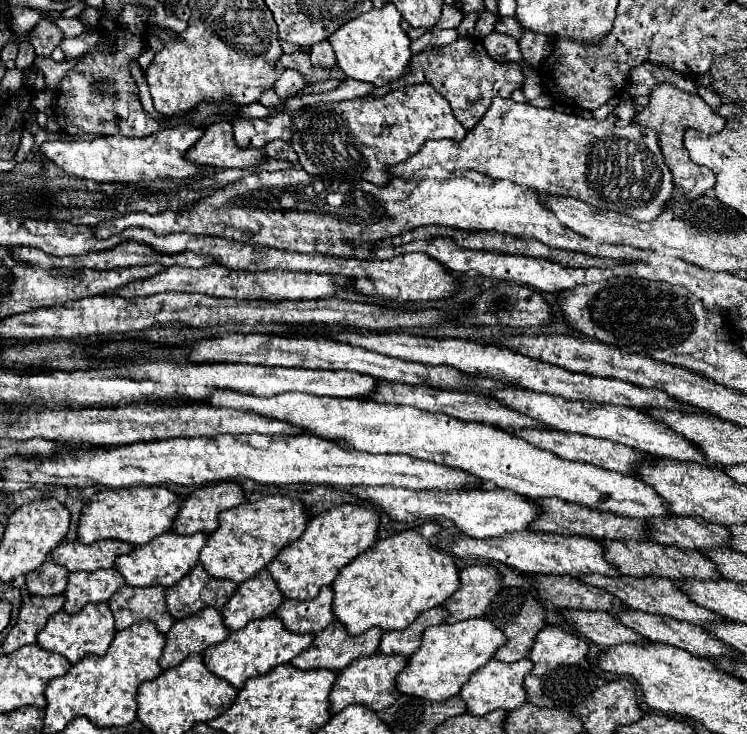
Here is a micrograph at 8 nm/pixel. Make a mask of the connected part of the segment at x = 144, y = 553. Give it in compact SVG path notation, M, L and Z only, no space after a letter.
M164 533L158 535L152 543L138 545L132 553L120 555L116 559L116 569L122 573L124 581L132 587L150 587L150 585L164 585L172 587L176 585L184 575L190 573L192 565L198 563L200 549L204 547L204 541L208 543L208 533L194 533L194 535L178 535L178 533Z

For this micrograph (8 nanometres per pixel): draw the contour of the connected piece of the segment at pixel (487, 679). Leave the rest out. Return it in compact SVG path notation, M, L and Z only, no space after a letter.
M522 659L522 661L516 661L516 663L506 663L506 661L488 661L484 667L480 667L476 671L476 675L470 677L468 685L464 685L464 689L460 691L460 695L464 697L466 701L466 707L468 707L468 713L472 715L486 715L494 709L506 709L506 711L512 711L520 705L526 703L526 691L524 691L524 677L532 671L534 663L532 659Z

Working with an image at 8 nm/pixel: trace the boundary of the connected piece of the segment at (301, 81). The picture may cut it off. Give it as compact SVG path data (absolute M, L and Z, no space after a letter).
M286 69L286 71L280 75L280 79L276 81L274 87L276 87L278 97L280 97L280 99L286 99L286 97L298 93L300 89L304 89L304 87L306 87L306 81L308 81L308 79L304 79L304 75L298 73L296 69Z

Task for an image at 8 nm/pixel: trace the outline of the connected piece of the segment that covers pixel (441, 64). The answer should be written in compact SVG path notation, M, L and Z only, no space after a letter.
M458 37L454 43L444 47L434 47L422 53L412 55L410 59L410 73L406 73L402 79L394 81L392 85L378 87L372 91L374 97L382 97L398 87L404 85L416 85L416 83L430 83L436 87L438 93L450 103L454 117L464 125L464 129L472 129L480 117L488 111L490 101L494 97L510 97L514 89L522 85L522 73L518 63L498 63L494 61L480 41L474 39L462 39Z

